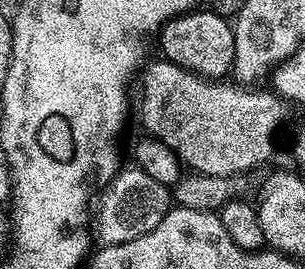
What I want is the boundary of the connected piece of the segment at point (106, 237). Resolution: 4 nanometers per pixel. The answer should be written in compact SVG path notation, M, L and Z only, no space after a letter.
M135 166L121 167L116 177L104 185L94 204L94 236L101 245L134 242L142 234L150 234L162 218L166 218L174 201L169 185L158 182Z

